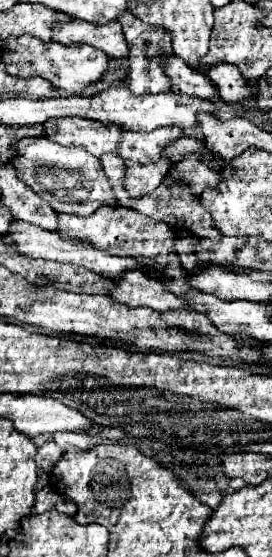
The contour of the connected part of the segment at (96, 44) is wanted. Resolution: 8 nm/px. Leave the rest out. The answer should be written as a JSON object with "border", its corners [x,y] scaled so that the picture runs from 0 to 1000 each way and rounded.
{"border":[[[254,29],[239,39],[195,43],[195,72],[217,79],[327,79],[342,86],[371,86],[408,104],[460,104],[474,86],[445,57],[445,43],[430,36],[393,43],[335,43]]]}

